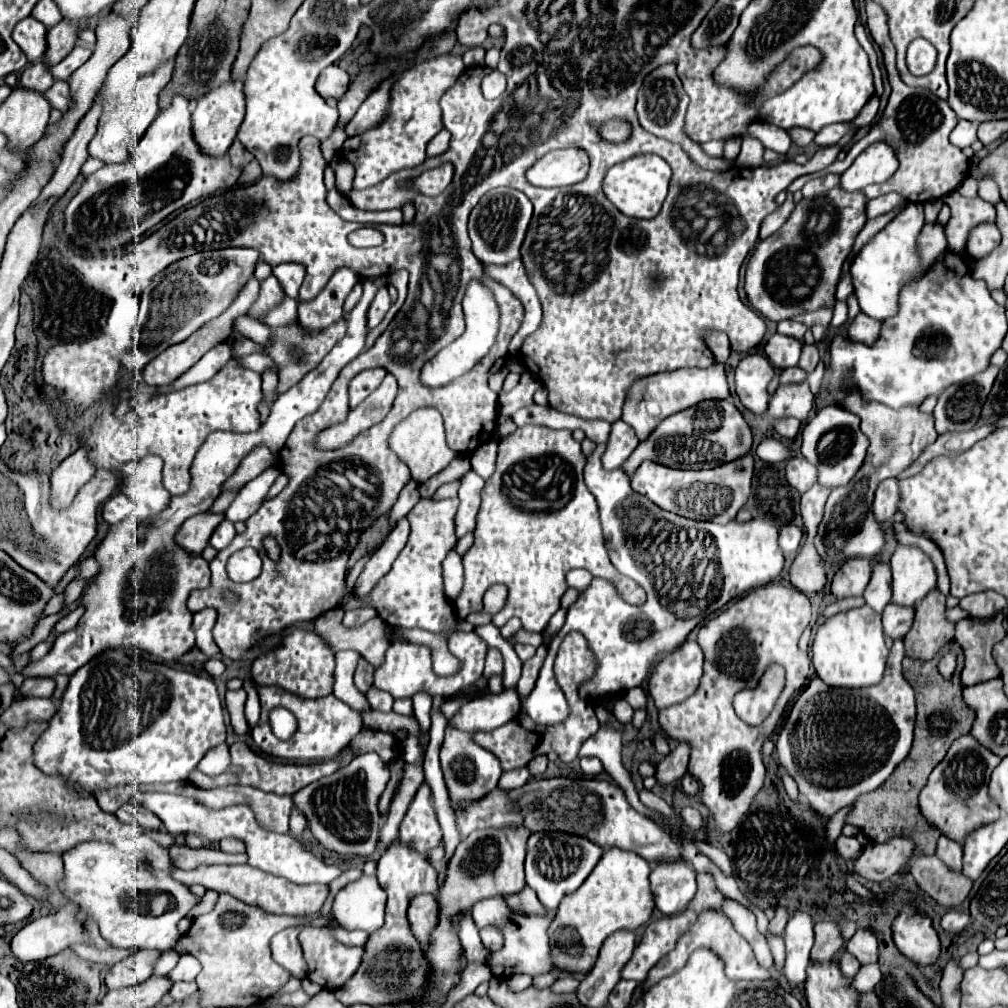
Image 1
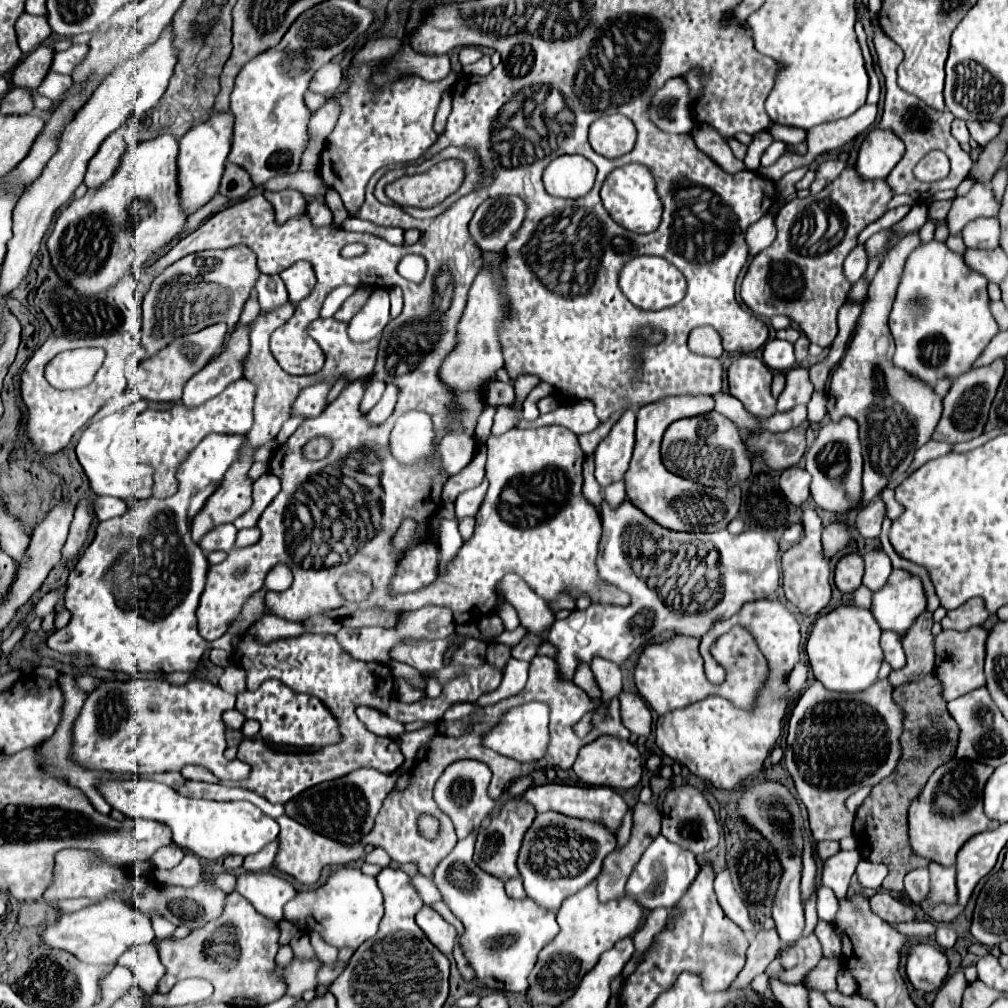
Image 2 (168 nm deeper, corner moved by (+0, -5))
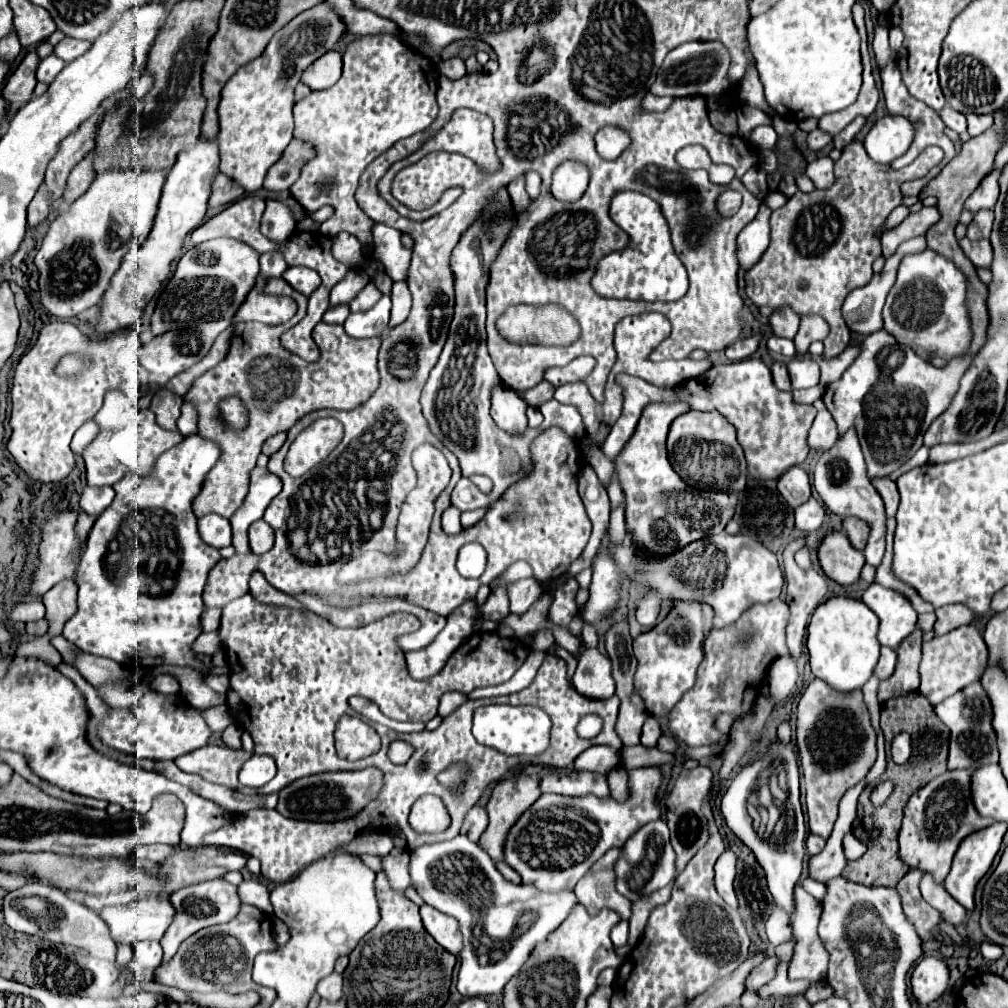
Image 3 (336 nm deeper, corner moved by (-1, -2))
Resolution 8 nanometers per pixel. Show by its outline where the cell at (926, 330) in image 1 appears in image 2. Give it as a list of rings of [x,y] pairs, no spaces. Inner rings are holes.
[[[929,241],[907,257],[889,315],[889,329],[897,345],[895,365],[929,385],[941,377],[955,379],[969,371],[999,331],[989,311],[987,279],[971,271],[959,253],[939,241]]]

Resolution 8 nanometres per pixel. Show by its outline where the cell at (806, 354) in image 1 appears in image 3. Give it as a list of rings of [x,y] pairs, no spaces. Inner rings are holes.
[[[802,316],[800,318],[800,330],[794,338],[796,350],[806,354],[808,346],[814,340],[822,340],[824,334],[828,334],[828,324],[824,320],[820,320],[820,316]]]

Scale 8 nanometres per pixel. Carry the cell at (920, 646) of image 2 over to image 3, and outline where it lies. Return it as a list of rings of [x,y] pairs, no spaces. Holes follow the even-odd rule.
[[[916,626],[916,630],[900,642],[896,672],[888,680],[880,682],[880,690],[878,690],[880,702],[918,690],[918,684],[920,684],[918,666],[922,660],[922,634],[924,632]]]

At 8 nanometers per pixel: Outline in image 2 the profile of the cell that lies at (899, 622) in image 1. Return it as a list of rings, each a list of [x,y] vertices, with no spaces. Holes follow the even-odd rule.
[[[883,631],[881,649],[883,649],[885,661],[891,665],[893,671],[905,667],[905,653],[903,653],[903,647],[901,647],[901,637],[897,633]]]

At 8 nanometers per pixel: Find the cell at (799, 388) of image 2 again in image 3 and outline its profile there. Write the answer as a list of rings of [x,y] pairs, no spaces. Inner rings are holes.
[[[808,358],[788,362],[788,372],[790,372],[790,380],[792,380],[792,390],[812,388],[820,380],[818,364],[812,362],[812,360],[808,360]]]

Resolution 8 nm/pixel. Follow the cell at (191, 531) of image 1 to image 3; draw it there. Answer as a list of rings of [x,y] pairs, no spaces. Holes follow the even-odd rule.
[[[282,278],[270,280],[262,288],[264,294],[276,294],[276,296],[290,296],[298,304],[298,312],[292,320],[280,324],[280,326],[266,326],[262,322],[240,322],[234,328],[232,344],[228,356],[204,372],[196,382],[192,384],[190,392],[186,396],[192,396],[196,400],[196,408],[200,408],[200,420],[198,420],[198,432],[204,438],[216,440],[222,448],[222,456],[216,462],[216,468],[208,474],[208,480],[204,482],[204,488],[200,496],[194,500],[194,514],[198,518],[206,514],[218,514],[224,518],[230,518],[244,502],[244,496],[248,496],[250,486],[250,472],[256,466],[256,458],[262,450],[262,444],[282,432],[290,430],[304,414],[320,408],[340,408],[350,410],[360,406],[380,382],[378,378],[378,348],[380,338],[368,338],[368,340],[352,340],[342,326],[318,322],[314,326],[312,338],[320,346],[320,360],[316,364],[308,364],[300,360],[298,356],[292,356],[290,352],[284,352],[280,346],[280,334],[295,326],[306,313],[306,298],[296,292],[292,286],[288,286]],[[314,372],[326,372],[324,382],[314,382]],[[226,396],[240,396],[248,410],[250,410],[250,422],[244,430],[230,430],[218,420],[218,400]]]

